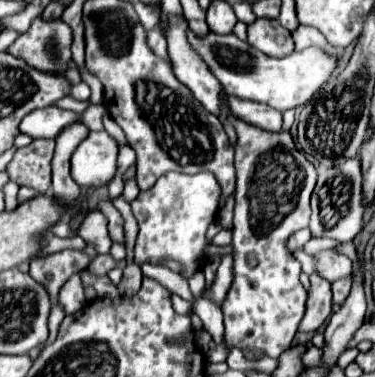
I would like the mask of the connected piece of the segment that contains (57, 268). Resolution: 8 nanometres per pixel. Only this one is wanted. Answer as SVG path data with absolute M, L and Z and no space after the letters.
M86 246L86 250L78 252L78 250L62 250L58 254L52 254L48 258L40 258L40 260L32 260L30 262L30 276L40 282L40 278L46 278L46 274L50 274L48 280L48 296L52 302L56 302L60 288L64 286L64 282L74 274L74 272L82 272L90 258L96 256L96 250L92 246Z

